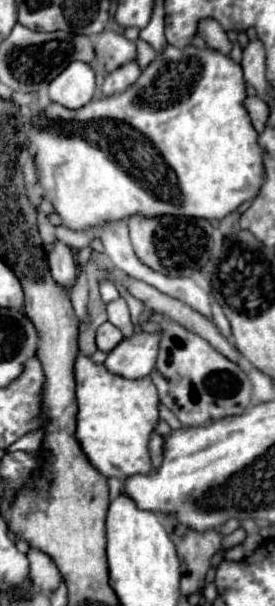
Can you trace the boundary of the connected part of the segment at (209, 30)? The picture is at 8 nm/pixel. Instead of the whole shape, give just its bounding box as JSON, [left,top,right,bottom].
[197,17,231,53]

